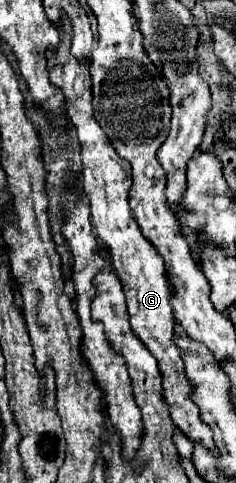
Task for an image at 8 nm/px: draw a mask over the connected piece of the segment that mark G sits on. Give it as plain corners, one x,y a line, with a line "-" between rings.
64,21
64,33
60,47
56,49
54,57
48,57
48,69
50,69
50,81
62,89
66,97
66,113
70,121
76,127
78,141
82,145
82,185
84,193
90,199
92,207
92,227
96,237
108,247
110,261
114,267
116,277
122,283
124,295
126,295
126,305
128,305
128,315
130,315
130,327
136,333
138,339
148,347
148,351
154,355
158,361
158,369
164,379
164,399
170,405
170,415
178,429
192,441
204,445
210,453
218,455
218,449
212,441
212,431
210,427
200,419
200,411
196,403
192,401
194,385
188,381
188,375
184,373
184,361
180,357
180,349
174,341
176,331
176,317
172,309
172,285
166,277
164,261
156,253
156,249
142,237
130,207
128,207
128,191
132,185
132,175
130,175
130,165
128,161
120,159
118,153
112,149
108,137
100,129
100,125
94,119
90,101
92,101
92,87
90,87
90,73
88,73
88,61
78,61
70,53
70,25

